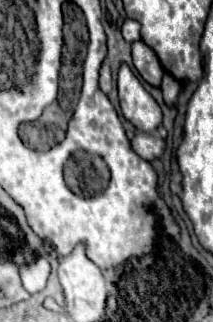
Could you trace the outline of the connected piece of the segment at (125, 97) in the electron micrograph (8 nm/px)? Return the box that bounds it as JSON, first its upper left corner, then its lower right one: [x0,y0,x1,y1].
[118,64,162,132]

